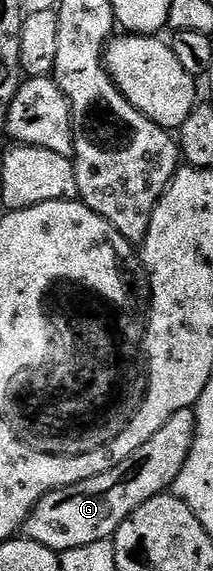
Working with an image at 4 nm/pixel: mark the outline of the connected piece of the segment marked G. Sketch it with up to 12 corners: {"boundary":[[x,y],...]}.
{"boundary":[[175,413],[100,477],[47,493],[24,538],[58,553],[112,540],[172,488],[197,417]]}

